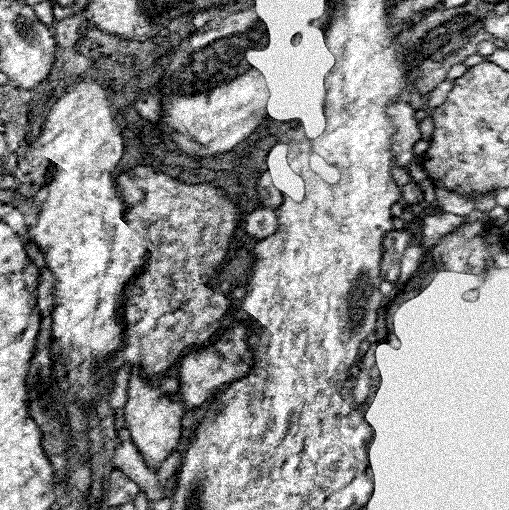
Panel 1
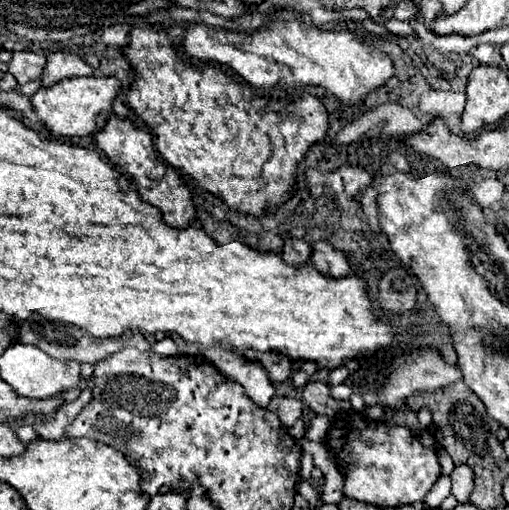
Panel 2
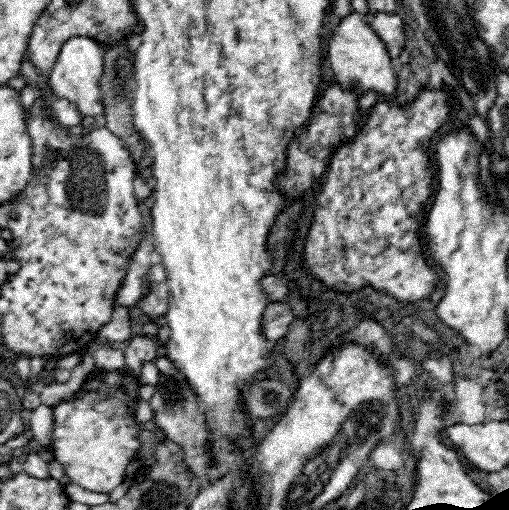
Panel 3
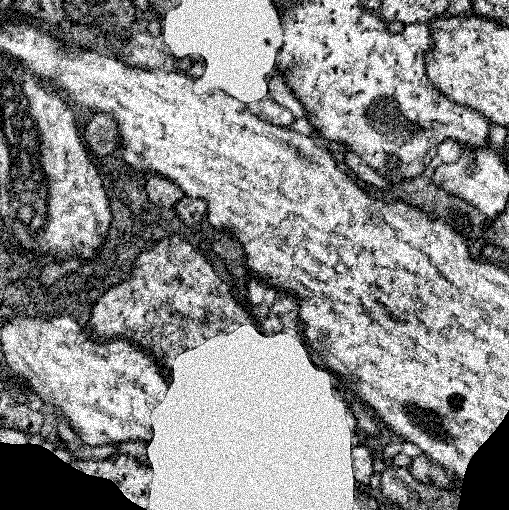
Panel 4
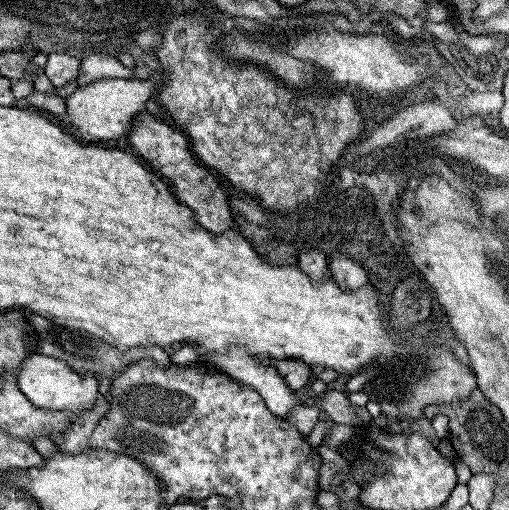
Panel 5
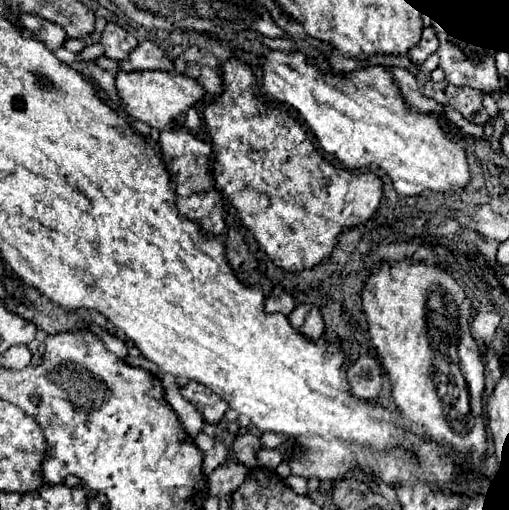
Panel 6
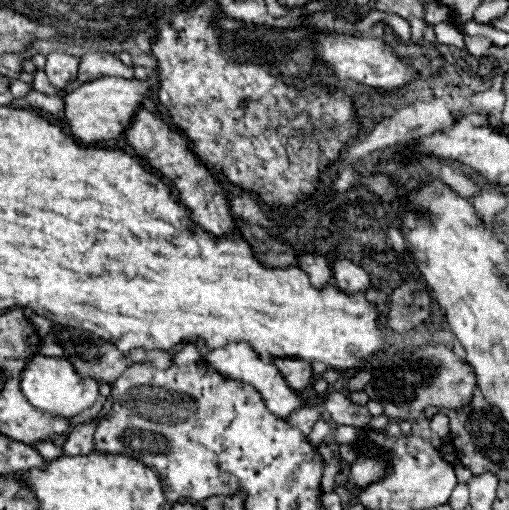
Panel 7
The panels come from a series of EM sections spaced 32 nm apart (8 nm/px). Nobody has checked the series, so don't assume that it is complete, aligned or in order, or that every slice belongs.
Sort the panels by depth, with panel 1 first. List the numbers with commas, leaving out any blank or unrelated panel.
1, 4, 6, 3, 2, 5, 7

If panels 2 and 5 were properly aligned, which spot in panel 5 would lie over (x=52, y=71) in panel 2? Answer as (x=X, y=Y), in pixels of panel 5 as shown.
(x=88, y=74)

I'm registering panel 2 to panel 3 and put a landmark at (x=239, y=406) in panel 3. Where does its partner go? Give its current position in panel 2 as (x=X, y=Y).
(x=398, y=318)

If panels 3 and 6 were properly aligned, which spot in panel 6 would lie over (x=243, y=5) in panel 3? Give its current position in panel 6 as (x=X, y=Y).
(x=40, y=154)

